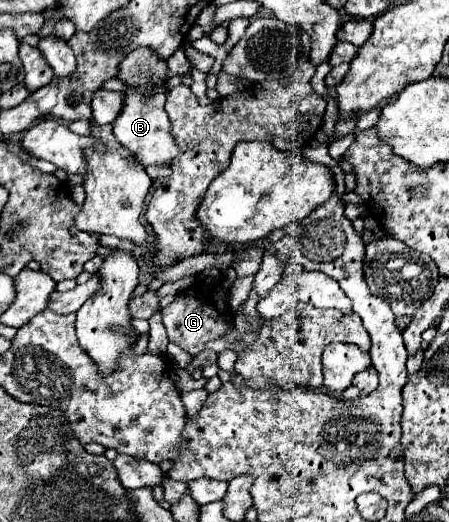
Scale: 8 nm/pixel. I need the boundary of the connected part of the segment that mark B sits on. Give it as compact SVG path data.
M137 47L131 51L121 63L117 71L117 79L127 87L123 91L123 109L113 123L113 135L117 141L129 149L129 153L143 165L163 165L173 159L179 149L175 139L171 137L171 123L163 109L167 97L167 61L161 59L153 49Z

